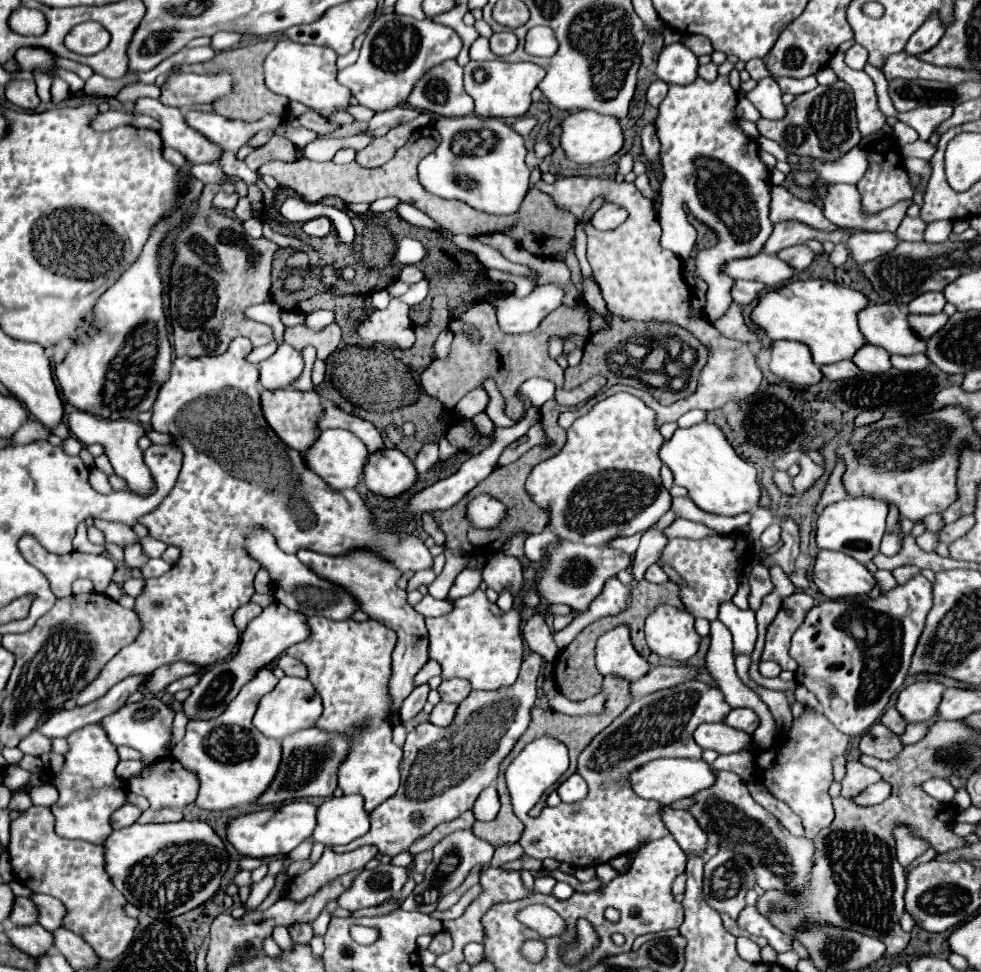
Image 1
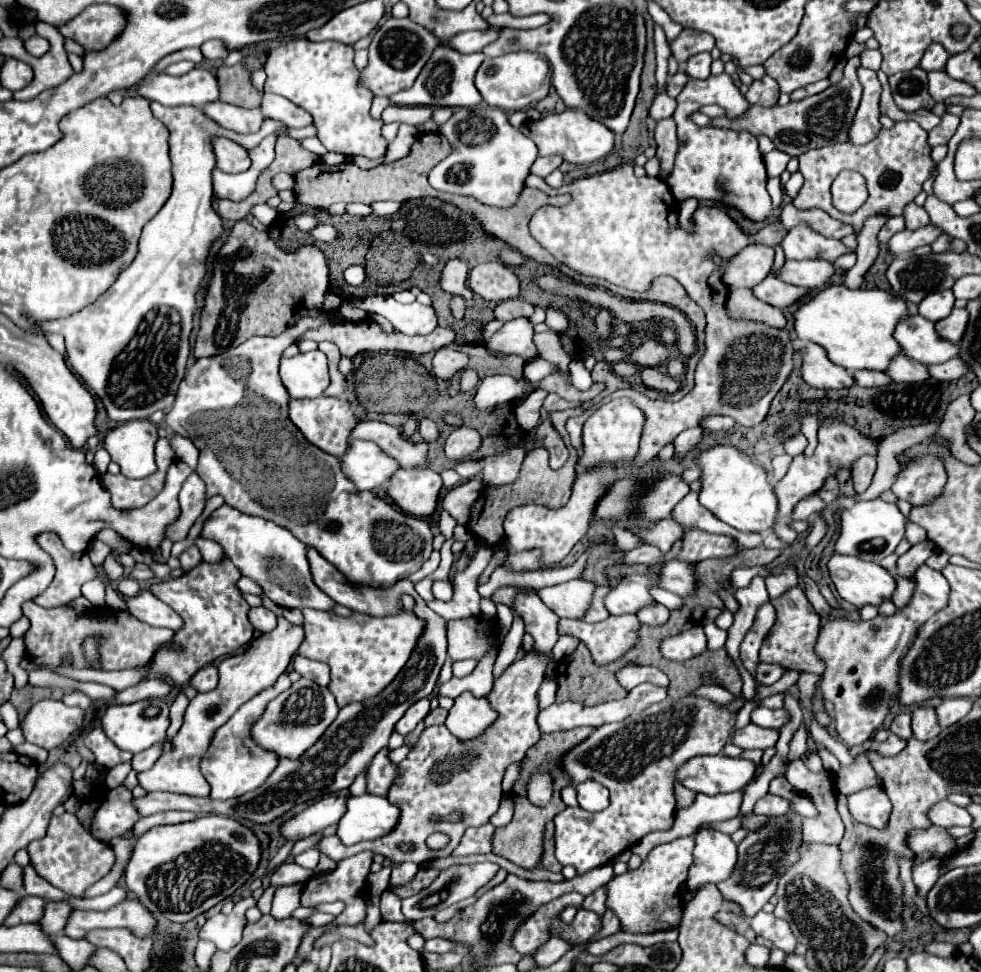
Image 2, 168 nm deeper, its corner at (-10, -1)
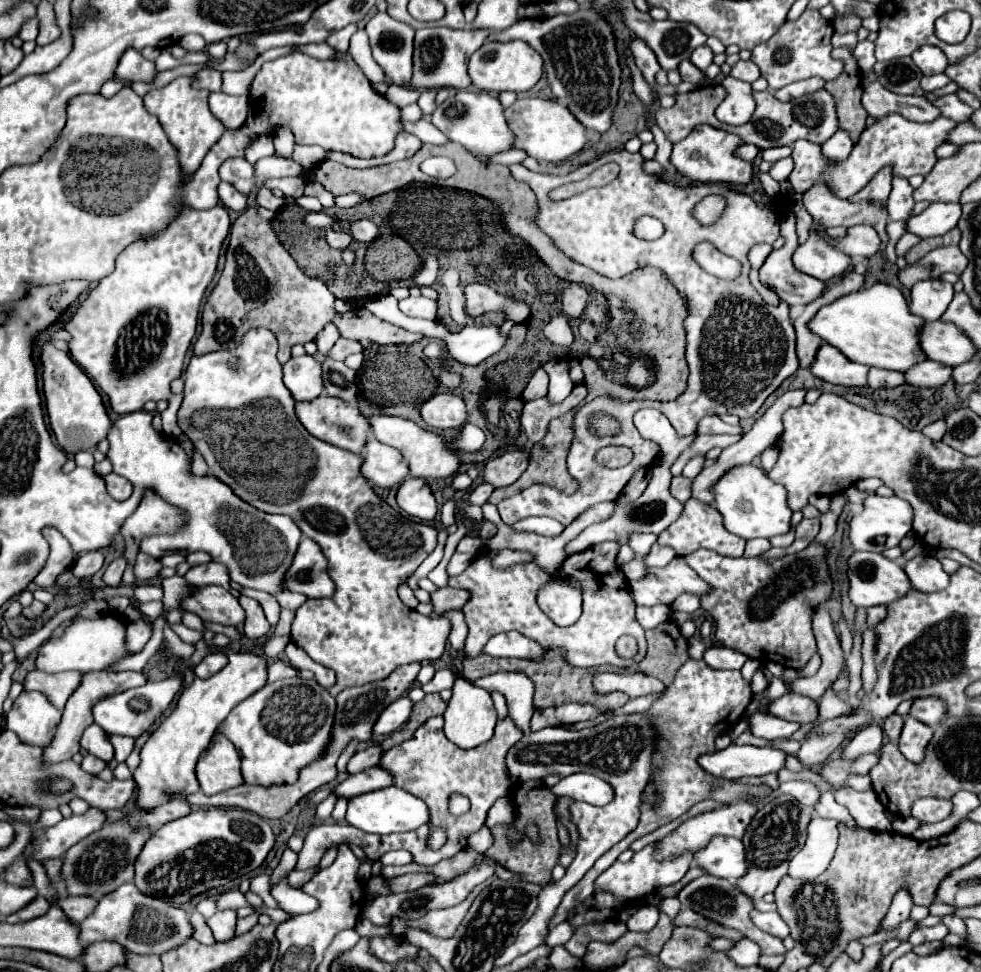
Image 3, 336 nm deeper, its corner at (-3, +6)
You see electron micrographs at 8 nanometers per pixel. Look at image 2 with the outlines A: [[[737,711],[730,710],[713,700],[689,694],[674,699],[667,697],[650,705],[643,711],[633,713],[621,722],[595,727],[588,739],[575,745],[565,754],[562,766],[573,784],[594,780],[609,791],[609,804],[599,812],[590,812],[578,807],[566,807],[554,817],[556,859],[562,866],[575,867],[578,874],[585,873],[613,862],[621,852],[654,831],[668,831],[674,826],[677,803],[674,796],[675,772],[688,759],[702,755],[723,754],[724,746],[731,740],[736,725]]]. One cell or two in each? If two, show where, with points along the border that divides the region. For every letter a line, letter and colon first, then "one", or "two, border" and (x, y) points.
A: one

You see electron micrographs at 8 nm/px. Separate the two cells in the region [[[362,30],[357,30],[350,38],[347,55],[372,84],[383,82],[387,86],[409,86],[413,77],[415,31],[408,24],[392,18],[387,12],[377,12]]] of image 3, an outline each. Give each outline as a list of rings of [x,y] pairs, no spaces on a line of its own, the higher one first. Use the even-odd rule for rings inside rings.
[[[377,12],[365,26],[373,60],[381,66],[392,85],[409,86],[413,77],[415,31],[408,24]]]
[[[365,29],[357,30],[350,38],[347,55],[363,71],[363,74],[365,74],[370,83],[379,84],[379,82],[383,82],[387,86],[392,86],[392,81],[385,75],[384,70],[373,60],[367,36]]]

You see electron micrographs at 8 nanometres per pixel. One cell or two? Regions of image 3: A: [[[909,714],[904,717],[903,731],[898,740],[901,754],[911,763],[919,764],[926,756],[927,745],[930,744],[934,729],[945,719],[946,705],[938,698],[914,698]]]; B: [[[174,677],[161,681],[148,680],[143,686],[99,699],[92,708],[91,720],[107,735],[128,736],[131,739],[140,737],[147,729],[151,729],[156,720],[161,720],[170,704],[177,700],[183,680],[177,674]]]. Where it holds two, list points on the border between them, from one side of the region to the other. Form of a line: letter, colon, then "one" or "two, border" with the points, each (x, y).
A: two, border (908, 715), (921, 721), (934, 728)
B: one

